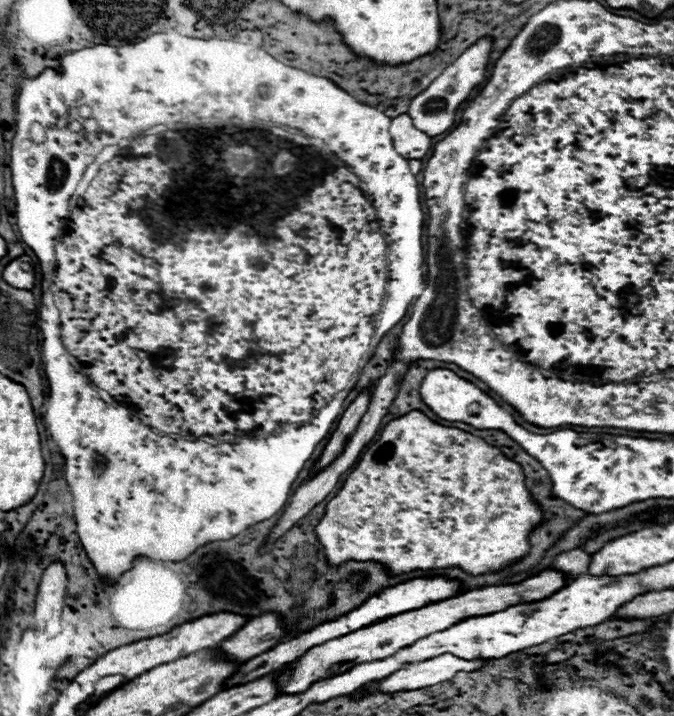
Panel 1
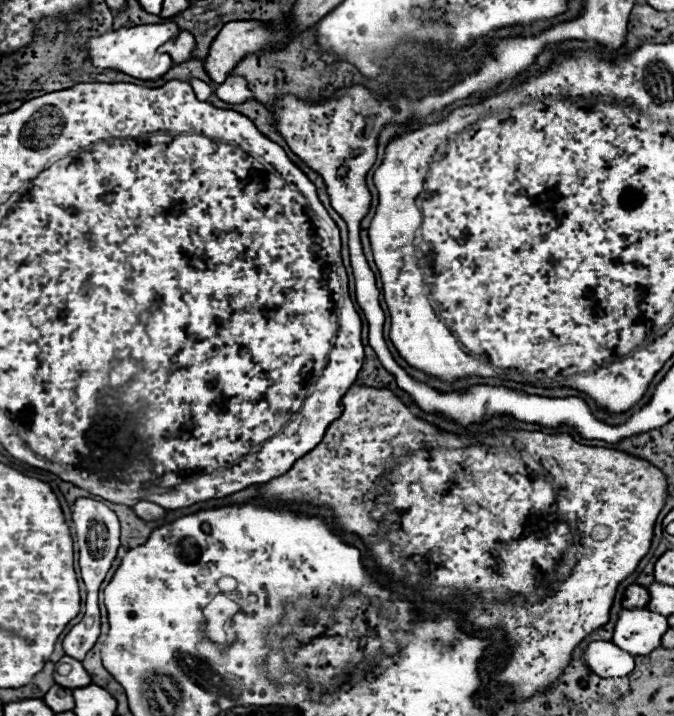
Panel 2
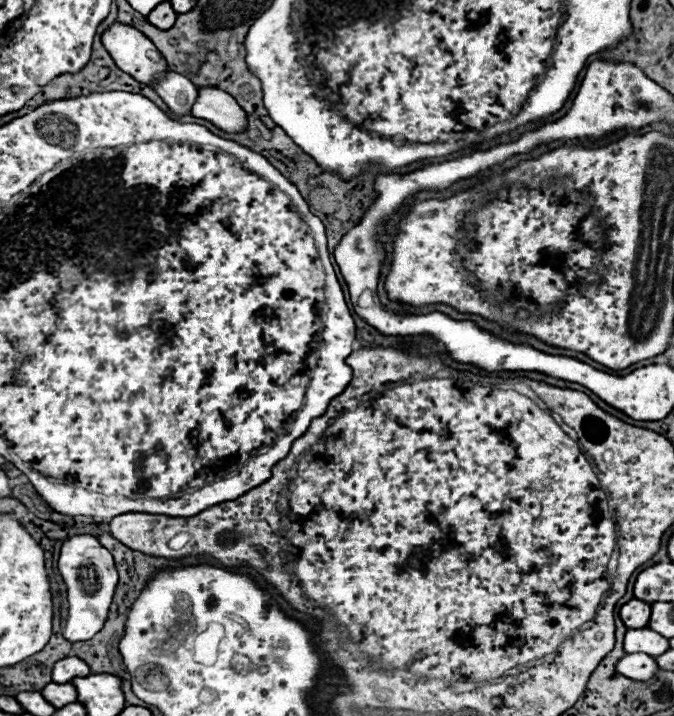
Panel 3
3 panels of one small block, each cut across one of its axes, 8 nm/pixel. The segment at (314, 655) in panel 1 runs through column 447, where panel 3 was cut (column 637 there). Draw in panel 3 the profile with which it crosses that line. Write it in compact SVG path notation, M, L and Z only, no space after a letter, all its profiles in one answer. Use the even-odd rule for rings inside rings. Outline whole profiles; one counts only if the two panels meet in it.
M634 598L620 608L620 618L626 628L644 628L650 620L650 604Z

